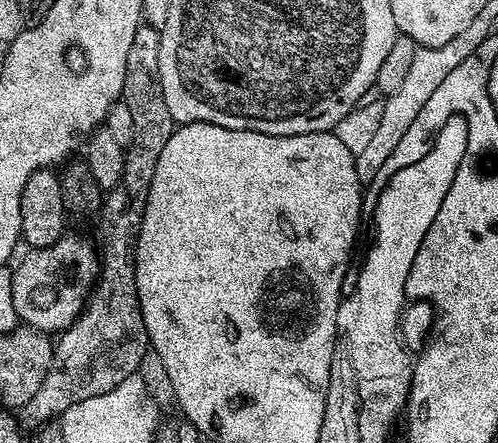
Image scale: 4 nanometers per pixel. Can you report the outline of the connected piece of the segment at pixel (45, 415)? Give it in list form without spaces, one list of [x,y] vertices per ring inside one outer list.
[[[149,24],[139,26],[136,36],[132,36],[128,60],[124,64],[121,101],[132,112],[136,132],[132,135],[132,144],[124,150],[124,176],[120,176],[120,184],[103,197],[97,219],[97,241],[100,243],[98,281],[90,291],[82,315],[57,335],[54,364],[48,376],[44,376],[44,384],[40,384],[36,396],[32,396],[24,408],[25,413],[34,414],[35,420],[41,424],[61,419],[72,404],[111,392],[122,380],[139,373],[138,365],[148,355],[150,337],[140,312],[134,246],[138,243],[140,224],[144,220],[144,208],[148,204],[148,192],[152,188],[152,176],[156,176],[160,152],[164,152],[168,136],[172,136],[176,129],[160,80],[160,34]]]

